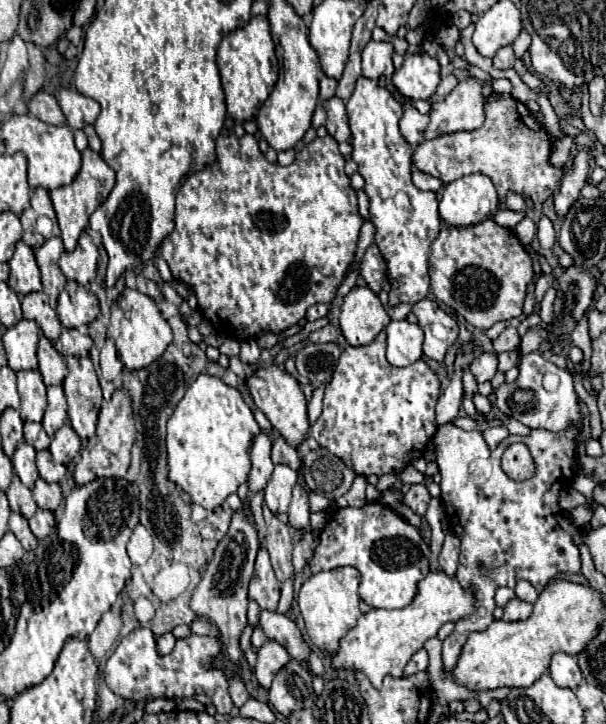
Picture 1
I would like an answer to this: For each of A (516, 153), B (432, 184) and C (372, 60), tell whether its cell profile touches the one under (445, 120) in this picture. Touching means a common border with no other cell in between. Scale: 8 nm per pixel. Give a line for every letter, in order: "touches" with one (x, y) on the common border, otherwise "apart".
A: touches (463, 129)
B: apart
C: apart

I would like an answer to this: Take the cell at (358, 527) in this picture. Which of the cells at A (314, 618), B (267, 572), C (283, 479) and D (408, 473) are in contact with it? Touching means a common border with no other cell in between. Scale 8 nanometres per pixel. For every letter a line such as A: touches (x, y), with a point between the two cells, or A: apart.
A: touches (342, 566)
B: apart
C: apart
D: apart

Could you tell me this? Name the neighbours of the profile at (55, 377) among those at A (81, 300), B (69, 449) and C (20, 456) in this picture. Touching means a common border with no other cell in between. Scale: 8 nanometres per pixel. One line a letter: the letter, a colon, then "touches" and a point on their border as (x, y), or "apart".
A: apart
B: apart
C: apart

